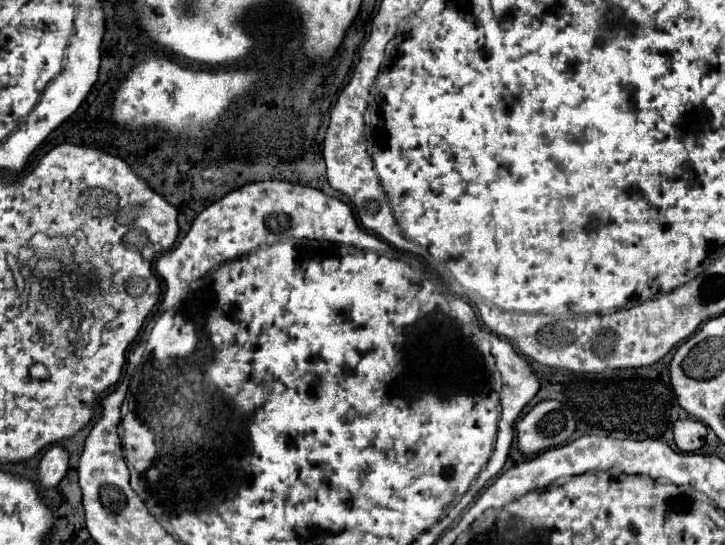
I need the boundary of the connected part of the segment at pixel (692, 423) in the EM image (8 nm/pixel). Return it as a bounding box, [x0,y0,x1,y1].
[673,419,707,453]

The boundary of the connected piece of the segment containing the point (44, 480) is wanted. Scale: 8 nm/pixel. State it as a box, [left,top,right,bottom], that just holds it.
[39,445,69,489]

